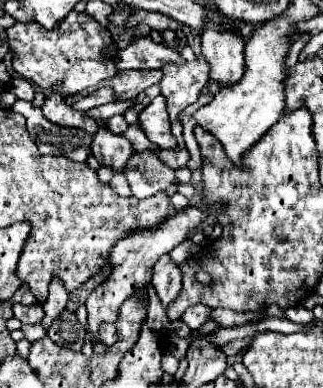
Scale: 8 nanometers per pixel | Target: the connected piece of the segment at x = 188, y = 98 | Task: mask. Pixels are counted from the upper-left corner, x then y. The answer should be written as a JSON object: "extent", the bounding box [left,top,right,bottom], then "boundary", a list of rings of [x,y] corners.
{"extent":[160,57,210,123],"boundary":[[[198,57],[196,61],[184,65],[168,63],[166,67],[162,67],[162,73],[164,77],[160,81],[160,93],[166,99],[170,123],[174,123],[180,111],[192,105],[198,99],[200,89],[208,83],[210,65],[206,63],[206,59]]]}

